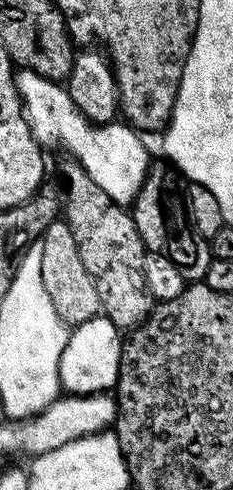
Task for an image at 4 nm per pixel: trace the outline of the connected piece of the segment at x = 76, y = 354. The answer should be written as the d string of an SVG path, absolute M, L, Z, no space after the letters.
M106 316L90 318L80 326L74 327L60 356L58 380L60 387L71 396L102 395L110 391L119 379L123 344L124 339L121 337L119 327L114 326Z

